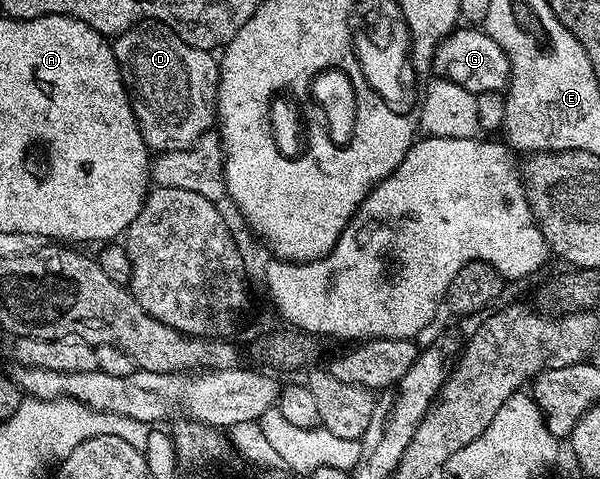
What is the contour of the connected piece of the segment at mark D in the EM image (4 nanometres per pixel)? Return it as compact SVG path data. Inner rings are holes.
M147 22L142 26L133 27L129 31L123 32L119 36L114 37L111 49L117 58L117 66L121 70L123 85L127 91L127 97L131 103L133 114L139 123L139 129L143 135L143 141L147 143L148 149L150 149L152 153L185 152L189 148L196 147L199 139L204 136L206 132L210 132L216 127L217 105L219 102L219 62L214 51L206 52L197 46L189 46L189 42L181 42L181 38L177 38L177 34L173 31L173 29L166 28L165 25L156 24L154 22Z

